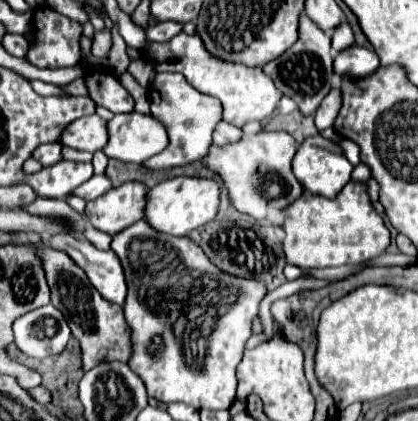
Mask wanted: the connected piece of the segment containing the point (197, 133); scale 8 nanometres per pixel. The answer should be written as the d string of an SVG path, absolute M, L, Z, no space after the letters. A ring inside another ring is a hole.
M158 73L148 87L148 97L152 115L158 121L162 121L168 129L170 145L162 153L150 157L150 161L146 161L144 165L150 169L166 169L176 165L188 165L202 159L212 145L212 131L222 121L220 101L204 93L198 93L192 85L188 85L184 75L180 73Z

